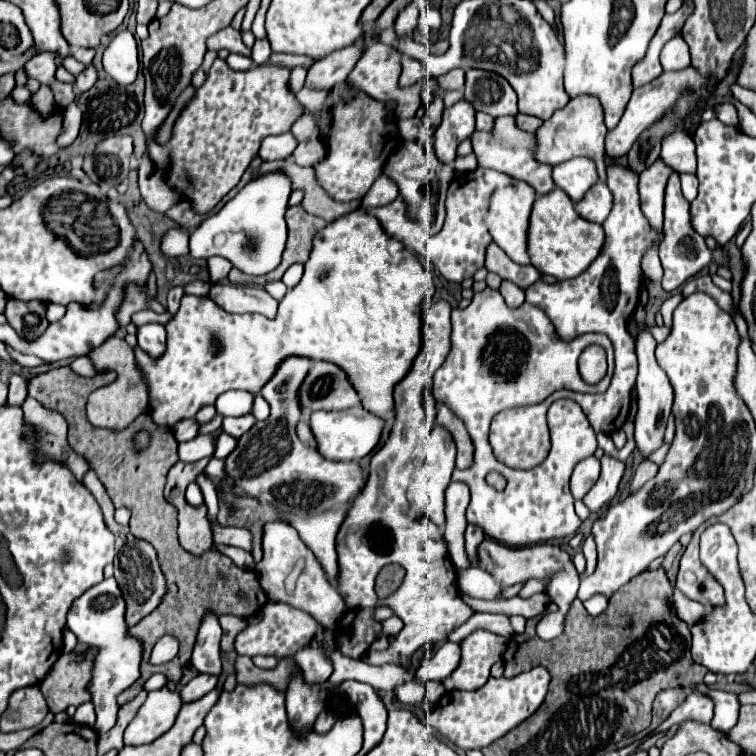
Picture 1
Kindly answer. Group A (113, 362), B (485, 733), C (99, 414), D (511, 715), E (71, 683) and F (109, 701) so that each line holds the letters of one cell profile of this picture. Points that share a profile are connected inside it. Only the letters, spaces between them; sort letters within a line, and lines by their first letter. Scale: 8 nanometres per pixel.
A C
B D
E
F

